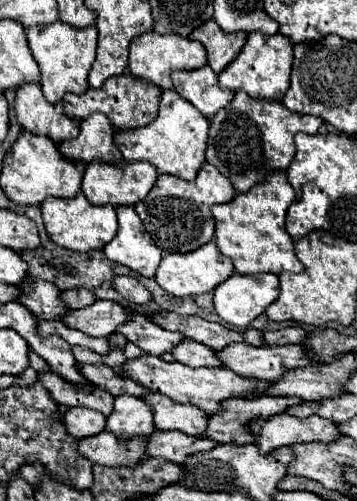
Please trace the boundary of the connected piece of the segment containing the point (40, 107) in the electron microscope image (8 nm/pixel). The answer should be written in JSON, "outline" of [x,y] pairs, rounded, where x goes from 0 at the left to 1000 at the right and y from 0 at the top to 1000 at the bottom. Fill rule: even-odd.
{"outline":[[[67,166],[45,178],[45,234],[50,246],[90,265],[134,269],[146,281],[168,285],[207,277],[218,269],[218,242],[157,222],[157,210],[123,202],[112,166]]]}

